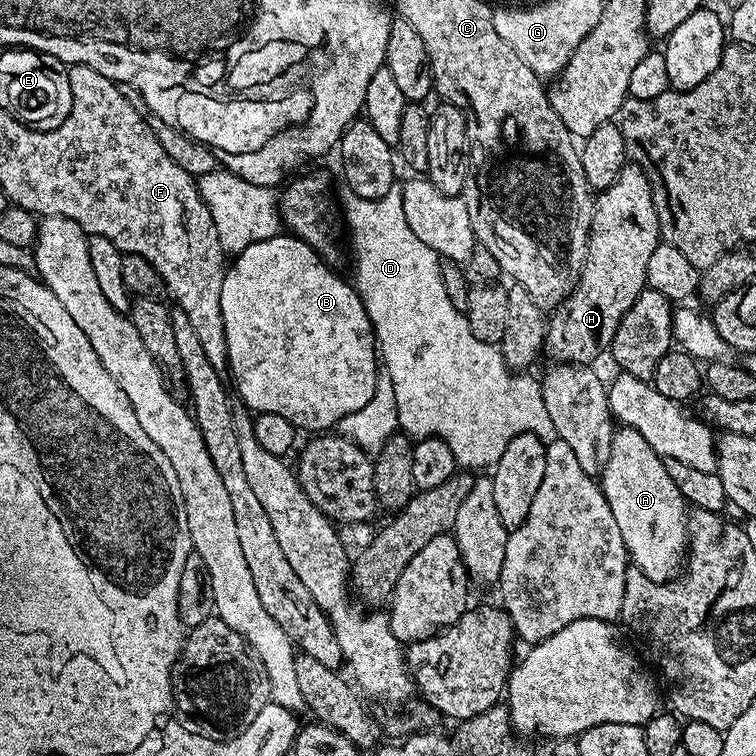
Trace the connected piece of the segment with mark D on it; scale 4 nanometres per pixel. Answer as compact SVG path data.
M393 186L377 200L351 194L342 200L346 232L352 235L356 255L354 287L376 333L383 367L394 382L394 402L398 406L399 431L413 438L436 437L453 451L457 465L464 470L491 469L502 458L502 450L520 434L534 434L545 446L556 441L554 422L546 411L540 380L532 374L513 374L506 366L499 347L479 341L471 333L467 315L459 312L442 286L441 257L436 255L406 222L400 188Z

